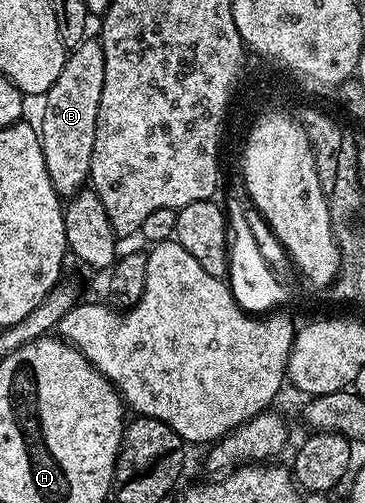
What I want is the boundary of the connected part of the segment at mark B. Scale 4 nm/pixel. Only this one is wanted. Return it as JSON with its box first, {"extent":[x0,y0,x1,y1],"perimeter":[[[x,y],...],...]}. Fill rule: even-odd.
{"extent":[37,36,105,200],"perimeter":[[[88,36],[80,46],[68,53],[65,64],[61,68],[61,76],[49,88],[43,102],[43,119],[37,122],[39,143],[45,156],[45,168],[49,172],[49,180],[53,180],[53,188],[60,199],[70,200],[88,185],[93,164],[93,140],[97,136],[97,112],[101,108],[101,88],[105,88],[105,52],[102,41],[98,37]]]}

